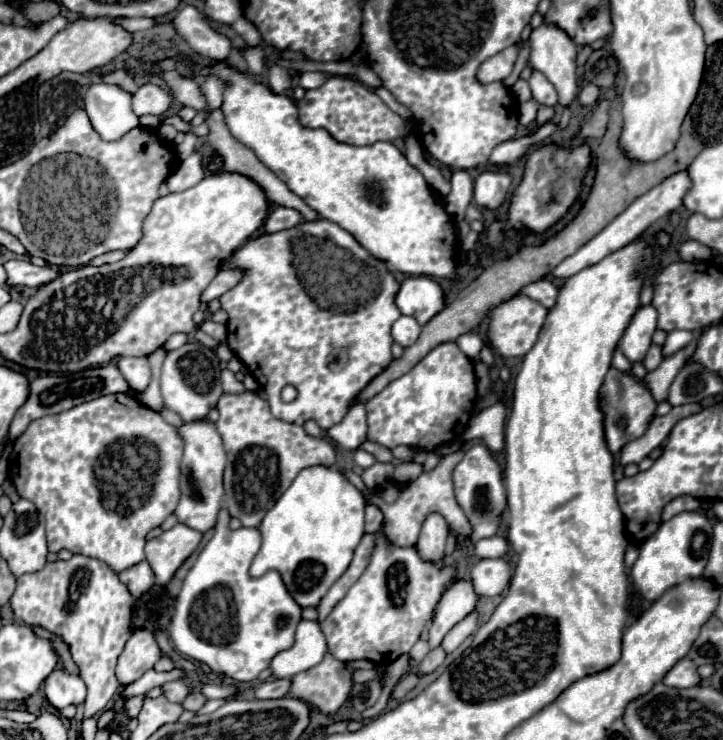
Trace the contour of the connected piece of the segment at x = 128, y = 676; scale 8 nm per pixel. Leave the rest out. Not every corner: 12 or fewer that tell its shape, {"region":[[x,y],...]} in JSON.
{"region":[[134,629],[116,677],[128,685],[142,677],[162,651],[150,629]]}

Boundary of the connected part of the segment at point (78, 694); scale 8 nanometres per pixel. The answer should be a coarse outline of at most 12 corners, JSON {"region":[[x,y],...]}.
{"region":[[56,669],[44,681],[52,707],[64,709],[86,699],[78,675]]}

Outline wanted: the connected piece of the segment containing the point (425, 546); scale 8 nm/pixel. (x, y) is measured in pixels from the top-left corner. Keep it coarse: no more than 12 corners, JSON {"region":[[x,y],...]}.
{"region":[[438,513],[428,515],[414,547],[420,559],[440,563],[450,529]]}

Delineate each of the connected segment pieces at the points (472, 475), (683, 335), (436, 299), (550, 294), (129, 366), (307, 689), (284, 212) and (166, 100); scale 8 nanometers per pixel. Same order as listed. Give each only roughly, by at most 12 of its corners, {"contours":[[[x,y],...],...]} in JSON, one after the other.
{"contours":[[[474,445],[452,471],[472,541],[498,533],[502,469]],[[674,329],[664,341],[664,355],[672,355],[694,339],[694,331]],[[406,277],[396,293],[402,315],[426,325],[446,305],[432,277]],[[540,279],[522,289],[524,295],[546,309],[556,305],[558,289]],[[120,357],[118,369],[132,391],[150,383],[146,357]],[[330,653],[292,677],[290,695],[336,713],[352,689],[350,667]],[[276,207],[264,221],[262,233],[278,233],[298,225],[302,215]],[[142,85],[132,97],[132,111],[164,115],[170,93],[156,85]]]}

